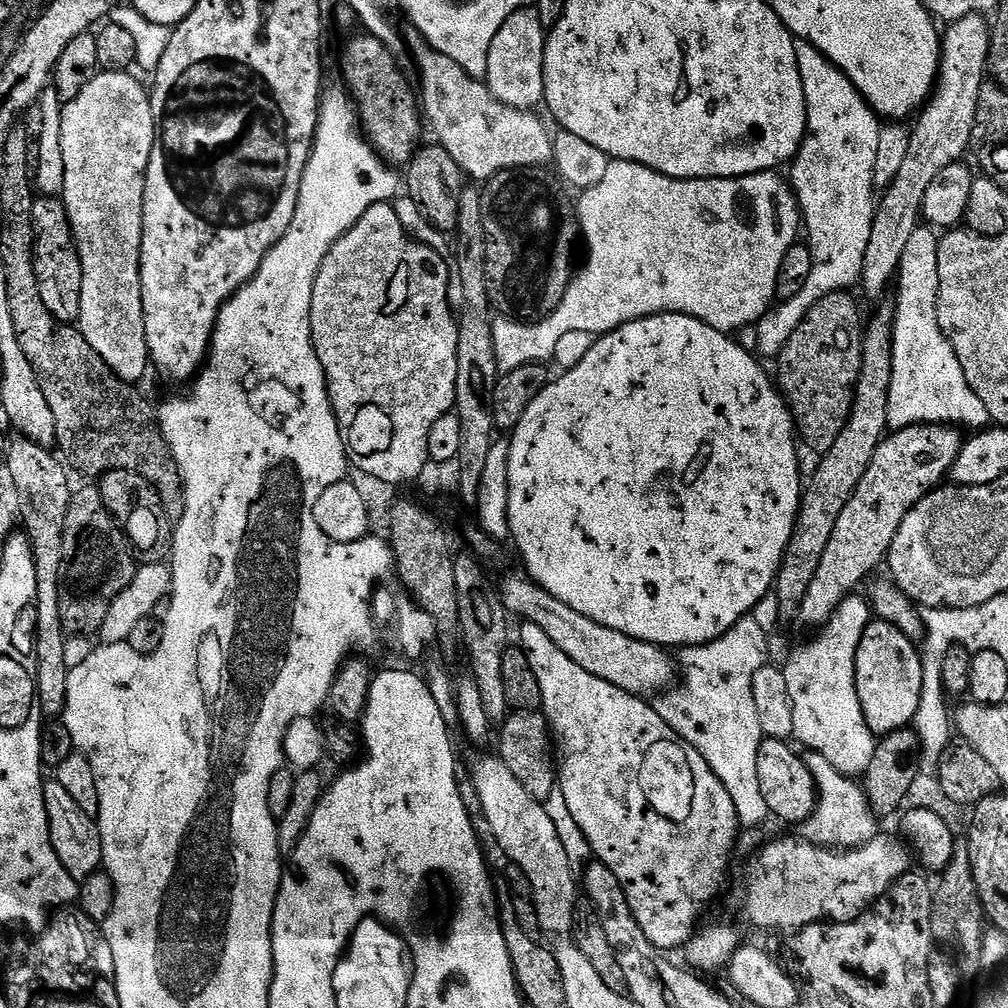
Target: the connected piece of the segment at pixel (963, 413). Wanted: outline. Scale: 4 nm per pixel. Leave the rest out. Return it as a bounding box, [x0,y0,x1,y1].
[888,226,990,430]

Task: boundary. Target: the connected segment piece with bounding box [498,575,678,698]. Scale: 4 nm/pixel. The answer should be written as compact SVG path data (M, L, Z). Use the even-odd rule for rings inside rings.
M508 576L498 584L504 608L513 617L521 616L519 618L521 621L546 630L550 642L554 642L554 646L558 646L558 650L562 650L566 658L578 662L582 670L590 670L594 678L602 678L618 686L618 690L641 698L655 697L673 683L672 675L674 677L677 675L677 665L673 657L671 660L668 657L671 655L660 645L647 644L638 638L618 634L618 630L610 630L586 618L586 614L578 614L578 610L570 610L566 602L558 602L558 598L554 598L540 585L533 584L531 579L521 576Z

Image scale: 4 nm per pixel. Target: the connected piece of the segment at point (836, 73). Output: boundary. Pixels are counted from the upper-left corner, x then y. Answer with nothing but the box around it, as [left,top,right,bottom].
[754,43,881,357]

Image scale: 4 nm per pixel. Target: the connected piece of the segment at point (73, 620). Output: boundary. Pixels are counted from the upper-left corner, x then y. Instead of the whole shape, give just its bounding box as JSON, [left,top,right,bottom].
[60,487,138,634]

